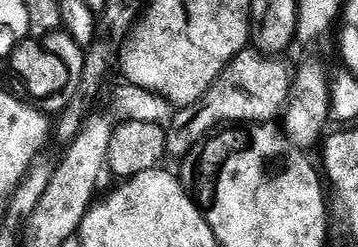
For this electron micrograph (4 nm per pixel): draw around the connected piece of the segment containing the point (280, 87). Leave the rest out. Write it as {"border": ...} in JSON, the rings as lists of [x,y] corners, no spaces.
{"border":[[[253,47],[243,49],[224,69],[223,73],[211,85],[195,119],[188,127],[179,130],[175,135],[170,134],[167,140],[167,151],[170,156],[185,154],[197,141],[217,125],[229,121],[251,125],[251,117],[267,117],[274,122],[281,116],[281,123],[286,136],[291,131],[291,113],[286,109],[291,100],[292,82],[281,77],[279,60],[259,55]]]}

